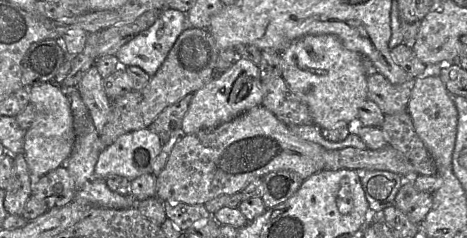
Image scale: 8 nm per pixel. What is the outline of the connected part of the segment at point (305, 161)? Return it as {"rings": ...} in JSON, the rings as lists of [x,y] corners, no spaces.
{"rings":[[[262,105],[254,106],[216,127],[183,135],[173,146],[163,170],[156,176],[155,197],[161,201],[205,204],[220,195],[241,191],[250,181],[270,172],[296,172],[304,180],[325,170],[327,150],[289,130]]]}

